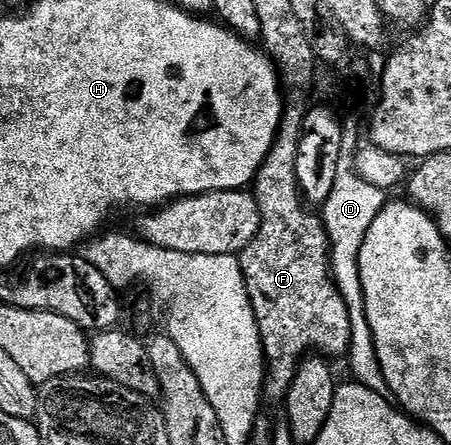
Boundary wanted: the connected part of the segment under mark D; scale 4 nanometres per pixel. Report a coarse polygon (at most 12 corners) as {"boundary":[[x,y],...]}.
{"boundary":[[342,147],[322,205],[353,379],[391,401],[363,306],[359,252],[386,203]]}

